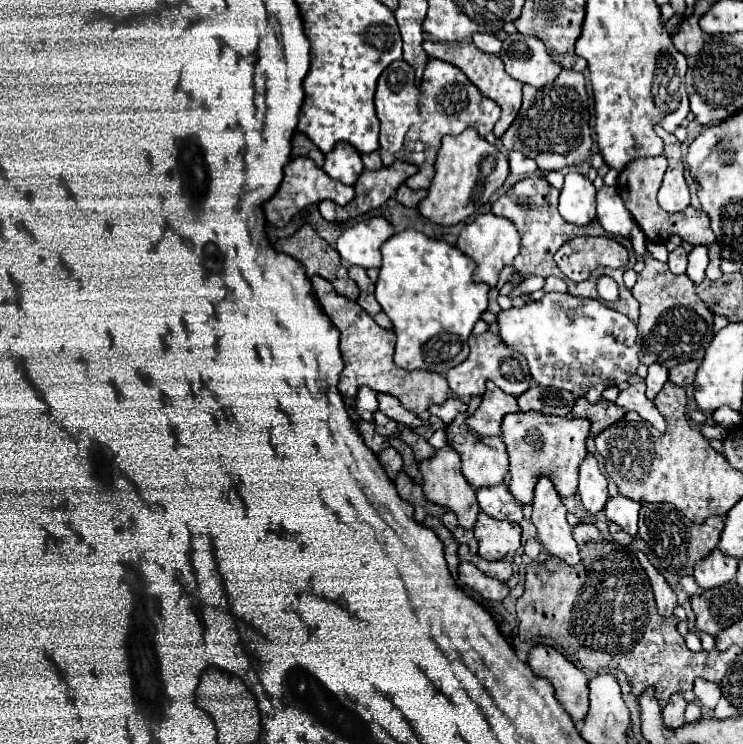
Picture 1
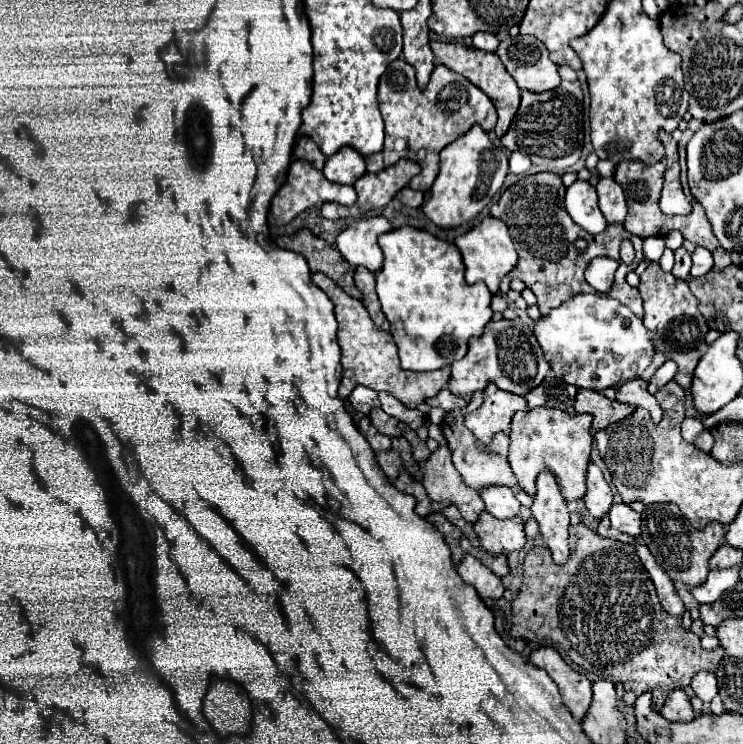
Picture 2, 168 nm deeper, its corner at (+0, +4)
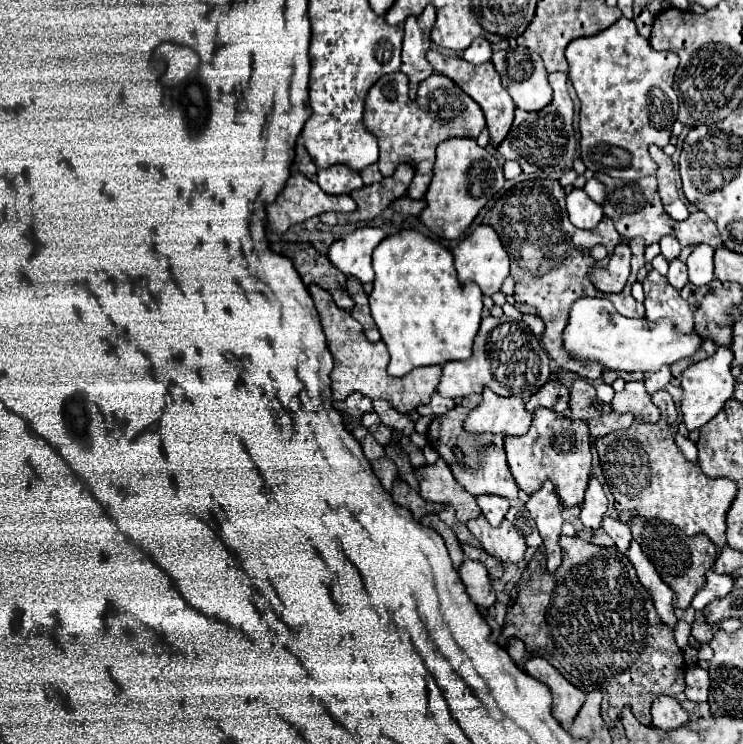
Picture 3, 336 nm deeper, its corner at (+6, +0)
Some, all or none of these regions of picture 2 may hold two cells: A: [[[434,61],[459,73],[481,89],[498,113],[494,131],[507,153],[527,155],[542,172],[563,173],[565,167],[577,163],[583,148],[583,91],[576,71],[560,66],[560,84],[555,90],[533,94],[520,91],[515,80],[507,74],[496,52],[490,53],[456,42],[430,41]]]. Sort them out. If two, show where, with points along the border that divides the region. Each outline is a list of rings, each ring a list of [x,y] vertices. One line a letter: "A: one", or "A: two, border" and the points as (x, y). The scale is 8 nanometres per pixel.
A: two, border (521, 91), (516, 112), (507, 129), (499, 137)

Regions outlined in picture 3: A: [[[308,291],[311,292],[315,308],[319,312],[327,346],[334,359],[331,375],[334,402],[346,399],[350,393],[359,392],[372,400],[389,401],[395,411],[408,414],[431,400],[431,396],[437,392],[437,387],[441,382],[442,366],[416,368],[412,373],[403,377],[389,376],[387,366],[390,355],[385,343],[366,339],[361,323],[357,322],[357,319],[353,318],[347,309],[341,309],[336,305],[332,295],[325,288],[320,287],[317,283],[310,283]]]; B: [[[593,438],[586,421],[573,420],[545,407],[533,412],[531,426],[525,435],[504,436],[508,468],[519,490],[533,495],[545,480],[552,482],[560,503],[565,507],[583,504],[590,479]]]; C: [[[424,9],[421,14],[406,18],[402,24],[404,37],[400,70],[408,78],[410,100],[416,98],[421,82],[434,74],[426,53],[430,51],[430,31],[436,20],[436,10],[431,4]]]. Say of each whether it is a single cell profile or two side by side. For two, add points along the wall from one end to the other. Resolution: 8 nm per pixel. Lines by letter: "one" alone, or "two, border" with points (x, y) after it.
A: one
B: one
C: one

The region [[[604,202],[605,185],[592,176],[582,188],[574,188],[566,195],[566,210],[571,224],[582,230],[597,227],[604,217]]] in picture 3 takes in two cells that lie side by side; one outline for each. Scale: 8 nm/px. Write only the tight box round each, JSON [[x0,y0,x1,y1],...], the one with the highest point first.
[[582,176,606,206],[566,188,604,230]]

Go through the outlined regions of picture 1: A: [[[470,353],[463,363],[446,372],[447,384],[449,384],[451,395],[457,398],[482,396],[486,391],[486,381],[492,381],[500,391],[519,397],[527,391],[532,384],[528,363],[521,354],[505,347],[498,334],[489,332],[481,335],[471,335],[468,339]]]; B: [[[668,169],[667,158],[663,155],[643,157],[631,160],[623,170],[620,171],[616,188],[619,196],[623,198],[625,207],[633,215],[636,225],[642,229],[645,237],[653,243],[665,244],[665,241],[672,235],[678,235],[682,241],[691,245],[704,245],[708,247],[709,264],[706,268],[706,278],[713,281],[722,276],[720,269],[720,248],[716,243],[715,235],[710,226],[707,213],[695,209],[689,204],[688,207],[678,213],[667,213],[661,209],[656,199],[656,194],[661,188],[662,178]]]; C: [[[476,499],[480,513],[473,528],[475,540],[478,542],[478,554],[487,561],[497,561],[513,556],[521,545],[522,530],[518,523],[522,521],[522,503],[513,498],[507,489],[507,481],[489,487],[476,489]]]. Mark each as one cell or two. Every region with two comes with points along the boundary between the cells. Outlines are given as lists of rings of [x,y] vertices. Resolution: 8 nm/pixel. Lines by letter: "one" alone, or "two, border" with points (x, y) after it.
A: one
B: one
C: two, border (480, 512), (489, 514), (497, 519), (505, 519), (517, 523)

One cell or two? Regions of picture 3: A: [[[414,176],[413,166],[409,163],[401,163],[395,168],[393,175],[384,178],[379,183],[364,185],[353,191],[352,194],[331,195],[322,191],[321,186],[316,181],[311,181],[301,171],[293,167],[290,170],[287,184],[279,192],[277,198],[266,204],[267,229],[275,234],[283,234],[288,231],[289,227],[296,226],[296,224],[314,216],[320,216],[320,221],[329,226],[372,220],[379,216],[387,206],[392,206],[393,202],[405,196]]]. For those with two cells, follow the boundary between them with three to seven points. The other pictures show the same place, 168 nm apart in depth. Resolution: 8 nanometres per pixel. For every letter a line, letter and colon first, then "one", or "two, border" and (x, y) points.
A: two, border (352, 194), (351, 197), (356, 204), (352, 211), (326, 211), (320, 216)

